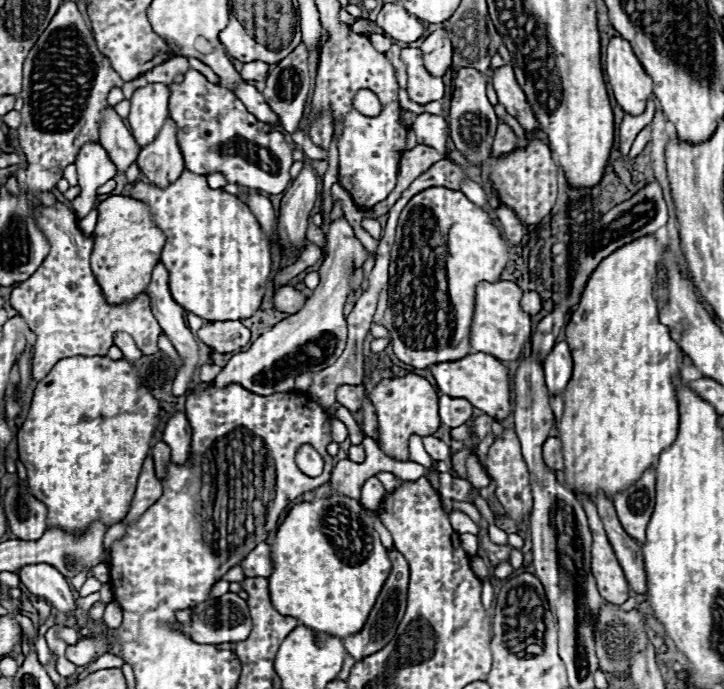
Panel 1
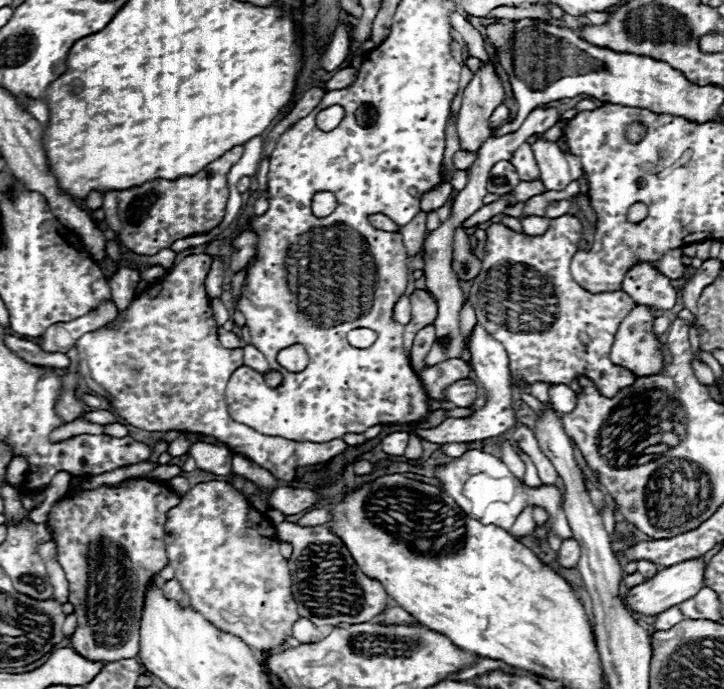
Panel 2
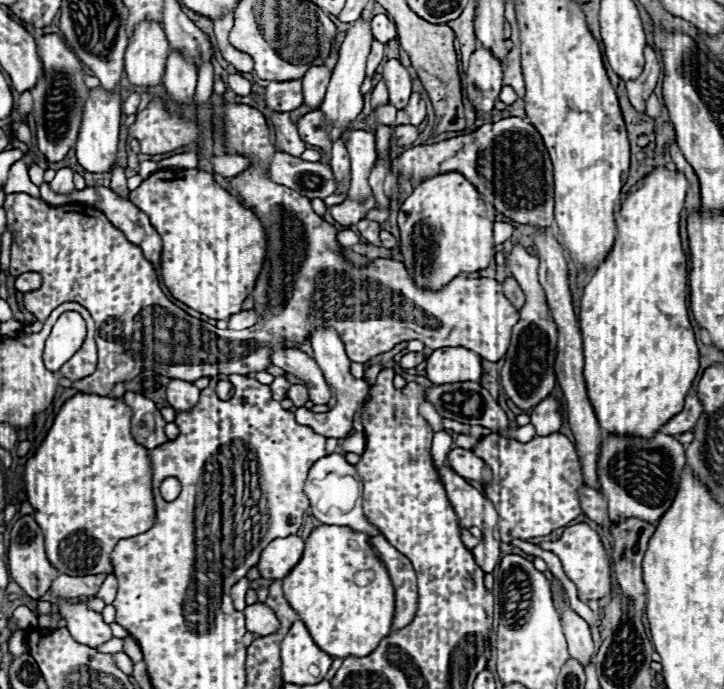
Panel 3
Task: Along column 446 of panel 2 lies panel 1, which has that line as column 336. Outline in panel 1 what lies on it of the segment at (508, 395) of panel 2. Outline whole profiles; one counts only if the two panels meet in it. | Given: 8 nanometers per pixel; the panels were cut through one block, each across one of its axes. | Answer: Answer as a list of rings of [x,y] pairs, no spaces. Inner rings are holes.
[[[338,418],[331,419],[331,428],[332,428],[332,440],[334,442],[344,442],[348,438],[348,428],[338,420]]]

